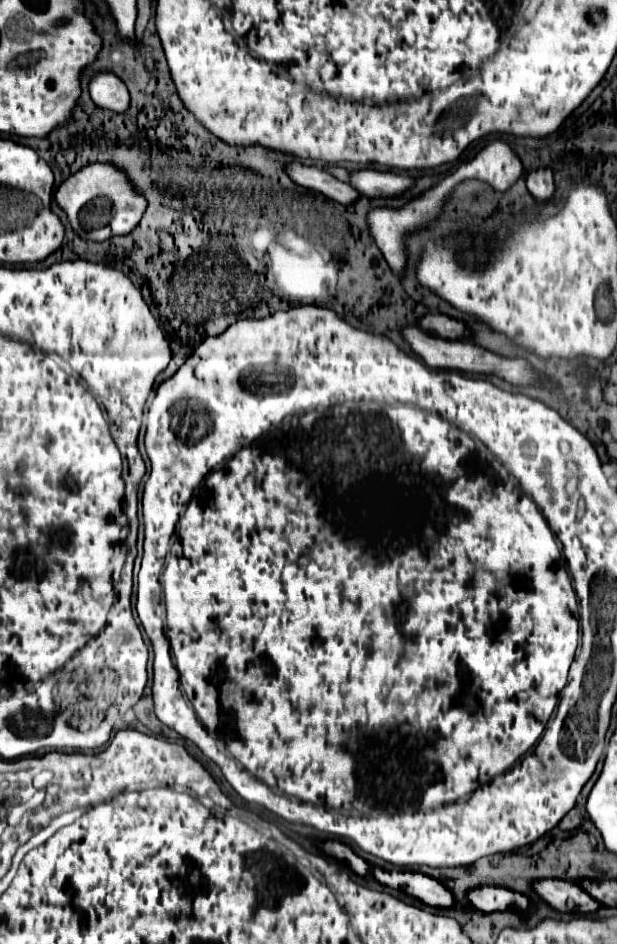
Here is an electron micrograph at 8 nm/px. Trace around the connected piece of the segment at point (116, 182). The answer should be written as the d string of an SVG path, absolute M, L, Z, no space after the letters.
M91 163L73 173L55 193L57 203L69 217L73 231L91 241L105 241L115 235L129 235L141 221L147 199L135 189L135 183L123 169L117 169L113 163Z

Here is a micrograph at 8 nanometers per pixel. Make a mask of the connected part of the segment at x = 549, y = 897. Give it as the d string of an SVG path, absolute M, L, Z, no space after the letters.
M537 879L531 889L553 909L563 913L591 913L599 903L569 879Z

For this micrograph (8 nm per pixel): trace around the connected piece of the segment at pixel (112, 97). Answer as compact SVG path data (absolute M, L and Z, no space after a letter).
M99 73L89 85L91 99L95 105L109 109L113 113L123 113L129 107L129 91L125 83L113 73Z

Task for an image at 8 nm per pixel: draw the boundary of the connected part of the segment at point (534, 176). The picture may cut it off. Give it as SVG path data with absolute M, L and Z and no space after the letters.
M537 169L527 173L527 189L537 203L547 203L555 193L553 171L551 169Z

